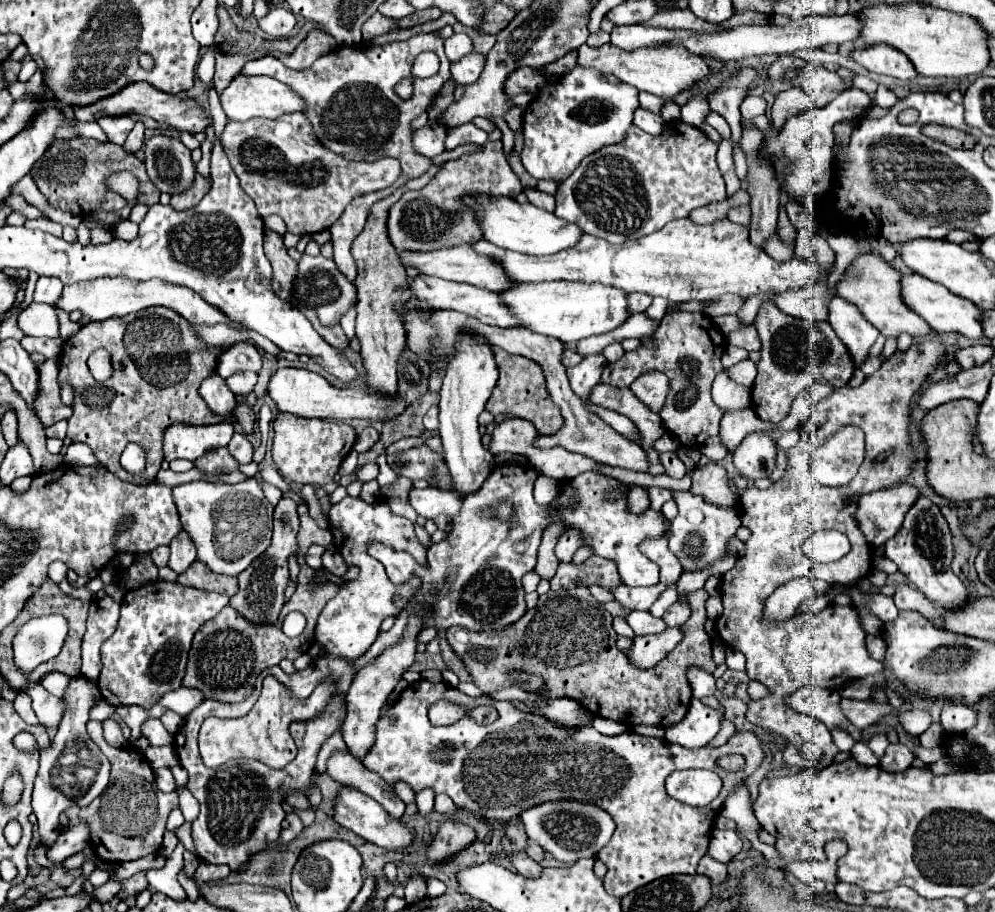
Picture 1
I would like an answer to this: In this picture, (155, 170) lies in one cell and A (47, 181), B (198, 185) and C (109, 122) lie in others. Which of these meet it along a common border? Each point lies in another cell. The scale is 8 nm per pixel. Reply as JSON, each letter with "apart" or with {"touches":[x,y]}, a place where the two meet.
{"A":{"touches":[150,179]},"B":{"touches":[188,187]},"C":"apart"}

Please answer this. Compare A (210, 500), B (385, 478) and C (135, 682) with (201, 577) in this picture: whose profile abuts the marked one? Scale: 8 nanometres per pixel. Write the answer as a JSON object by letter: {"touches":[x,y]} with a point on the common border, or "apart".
{"A":{"touches":[213,570]},"B":"apart","C":{"touches":[202,589]}}

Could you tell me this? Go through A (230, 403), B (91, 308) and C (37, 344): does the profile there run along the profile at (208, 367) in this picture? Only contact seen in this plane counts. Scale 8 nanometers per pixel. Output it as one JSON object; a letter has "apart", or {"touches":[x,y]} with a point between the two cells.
{"A":{"touches":[203,398]},"B":{"touches":[144,310]},"C":{"touches":[61,349]}}

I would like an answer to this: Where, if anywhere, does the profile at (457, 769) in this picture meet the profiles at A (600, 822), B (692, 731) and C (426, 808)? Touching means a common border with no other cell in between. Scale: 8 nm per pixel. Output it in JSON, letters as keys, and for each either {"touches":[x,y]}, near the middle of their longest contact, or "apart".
{"A":{"touches":[582,802]},"B":{"touches":[685,745]},"C":{"touches":[426,788]}}

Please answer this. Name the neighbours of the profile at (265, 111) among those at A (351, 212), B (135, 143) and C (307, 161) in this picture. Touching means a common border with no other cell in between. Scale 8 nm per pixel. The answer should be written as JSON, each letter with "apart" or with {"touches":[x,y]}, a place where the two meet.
{"A":{"touches":[281,83]},"B":"apart","C":{"touches":[266,117]}}

